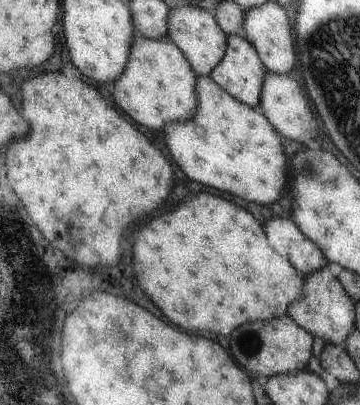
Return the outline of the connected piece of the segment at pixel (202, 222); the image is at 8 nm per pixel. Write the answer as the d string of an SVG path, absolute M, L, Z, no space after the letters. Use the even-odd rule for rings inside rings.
M196 194L176 210L156 216L134 236L134 268L144 292L180 328L188 332L232 334L250 320L264 320L272 314L286 315L288 307L305 295L304 275L268 244L264 226L242 208L214 194Z

